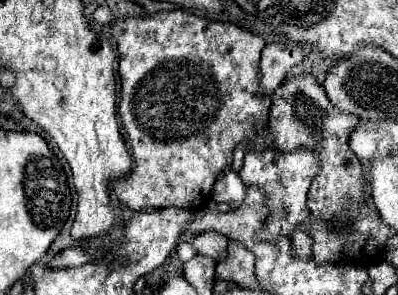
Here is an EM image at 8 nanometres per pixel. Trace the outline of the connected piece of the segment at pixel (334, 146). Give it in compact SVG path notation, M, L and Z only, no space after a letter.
M315 75L287 77L273 93L273 105L269 111L269 125L277 135L279 151L307 149L319 155L319 173L315 175L309 195L307 209L311 219L321 219L341 233L349 229L359 217L359 209L365 201L365 171L357 155L349 147L349 135L359 125L359 119L351 113L343 113L331 105L323 85Z

